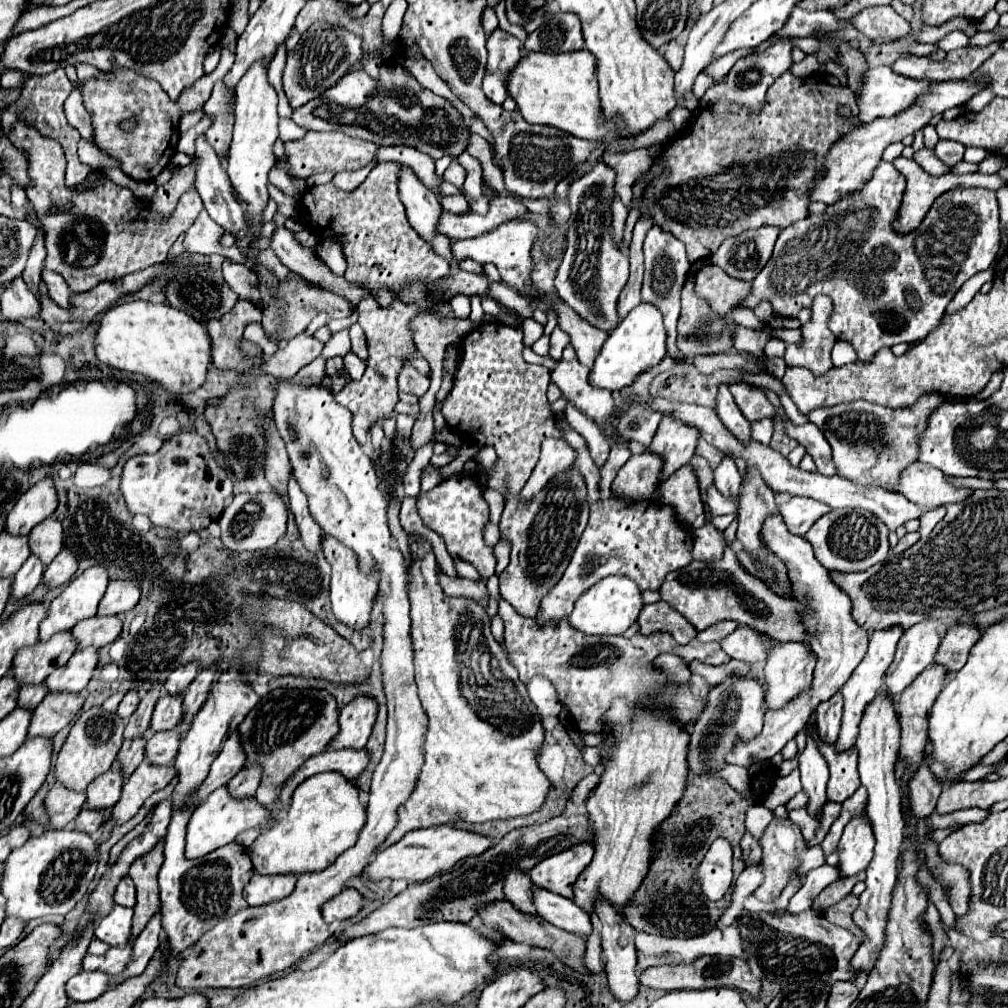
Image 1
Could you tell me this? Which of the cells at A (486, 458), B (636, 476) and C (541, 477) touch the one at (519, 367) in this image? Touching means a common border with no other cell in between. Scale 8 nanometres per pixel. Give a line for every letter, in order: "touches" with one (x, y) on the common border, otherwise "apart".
A: touches (495, 455)
B: apart
C: touches (538, 459)

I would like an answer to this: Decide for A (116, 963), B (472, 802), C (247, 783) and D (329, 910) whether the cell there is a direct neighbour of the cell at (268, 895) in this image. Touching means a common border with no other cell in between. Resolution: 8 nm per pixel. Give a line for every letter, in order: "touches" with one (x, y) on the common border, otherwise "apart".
A: apart
B: apart
C: apart
D: apart

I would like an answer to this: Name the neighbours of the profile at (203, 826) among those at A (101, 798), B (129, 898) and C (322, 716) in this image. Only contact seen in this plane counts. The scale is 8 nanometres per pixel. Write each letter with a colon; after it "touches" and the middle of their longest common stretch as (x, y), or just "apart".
A: apart
B: apart
C: touches (260, 803)

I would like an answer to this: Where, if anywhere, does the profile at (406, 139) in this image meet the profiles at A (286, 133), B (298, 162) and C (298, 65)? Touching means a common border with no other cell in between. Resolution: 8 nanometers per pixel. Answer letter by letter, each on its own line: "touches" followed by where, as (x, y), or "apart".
A: touches (298, 125)
B: touches (346, 134)
C: touches (323, 92)

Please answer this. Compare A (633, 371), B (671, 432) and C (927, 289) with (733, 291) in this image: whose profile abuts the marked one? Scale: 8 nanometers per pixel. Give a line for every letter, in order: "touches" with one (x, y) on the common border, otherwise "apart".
A: apart
B: apart
C: touches (747, 294)

